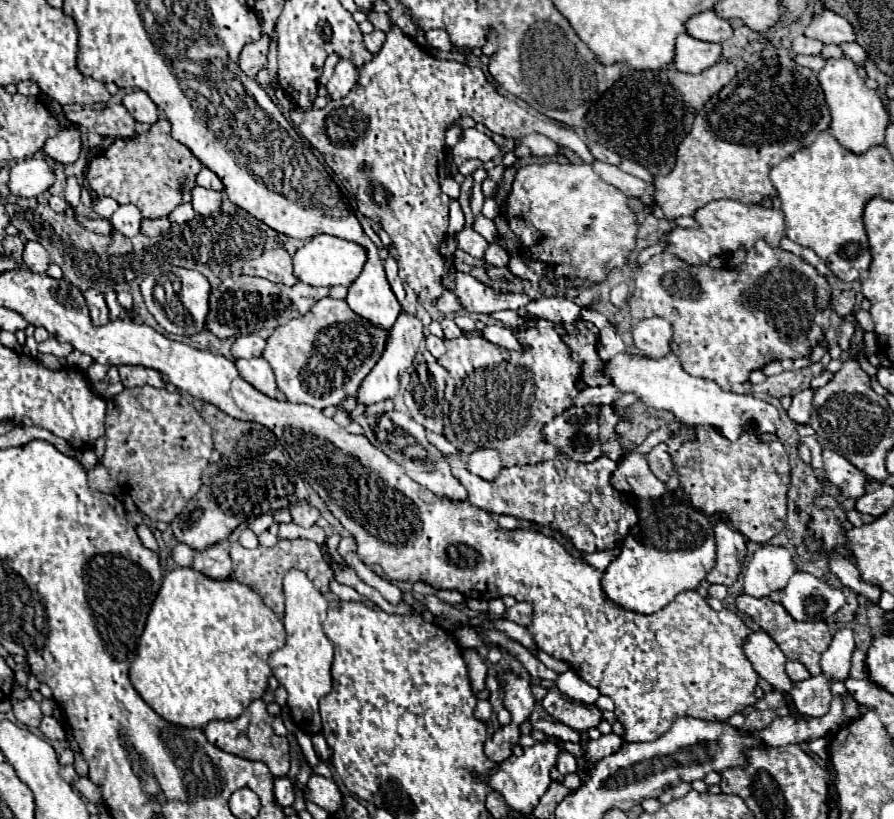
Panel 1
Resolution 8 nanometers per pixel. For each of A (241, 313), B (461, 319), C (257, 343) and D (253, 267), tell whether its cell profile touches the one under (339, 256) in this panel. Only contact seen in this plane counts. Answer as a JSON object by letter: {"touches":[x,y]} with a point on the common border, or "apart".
{"A":{"touches":[313,285]},"B":"apart","C":"apart","D":{"touches":[293,270]}}

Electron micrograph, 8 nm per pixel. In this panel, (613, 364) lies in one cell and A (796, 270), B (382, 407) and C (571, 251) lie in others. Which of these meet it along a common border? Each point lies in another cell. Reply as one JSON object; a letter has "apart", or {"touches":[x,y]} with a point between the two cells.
{"A":{"touches":[699,376]},"B":"apart","C":"apart"}

